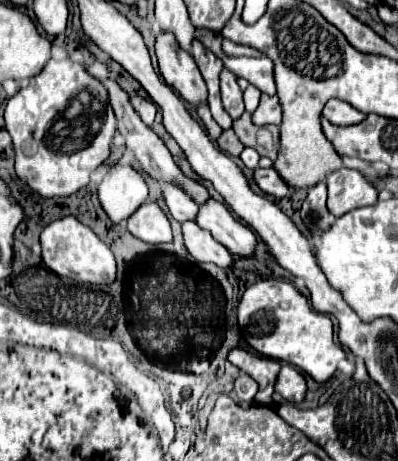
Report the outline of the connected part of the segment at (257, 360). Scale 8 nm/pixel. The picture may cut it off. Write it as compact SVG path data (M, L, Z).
M232 349L230 355L228 355L228 361L234 363L240 371L248 373L260 385L260 389L256 393L256 401L270 405L274 385L276 385L276 377L278 377L278 371L280 371L280 363L270 359L270 357L248 353L244 349Z

